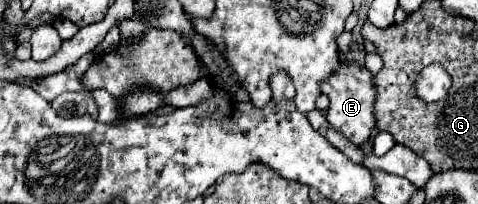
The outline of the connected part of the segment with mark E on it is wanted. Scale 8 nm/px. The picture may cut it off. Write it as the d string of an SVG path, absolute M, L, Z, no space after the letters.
M341 54L339 58L339 68L331 78L325 78L321 82L321 92L329 98L329 108L327 108L327 120L329 124L339 130L347 140L353 144L361 144L369 140L373 128L375 128L375 80L373 74L365 68L363 62L355 62Z

